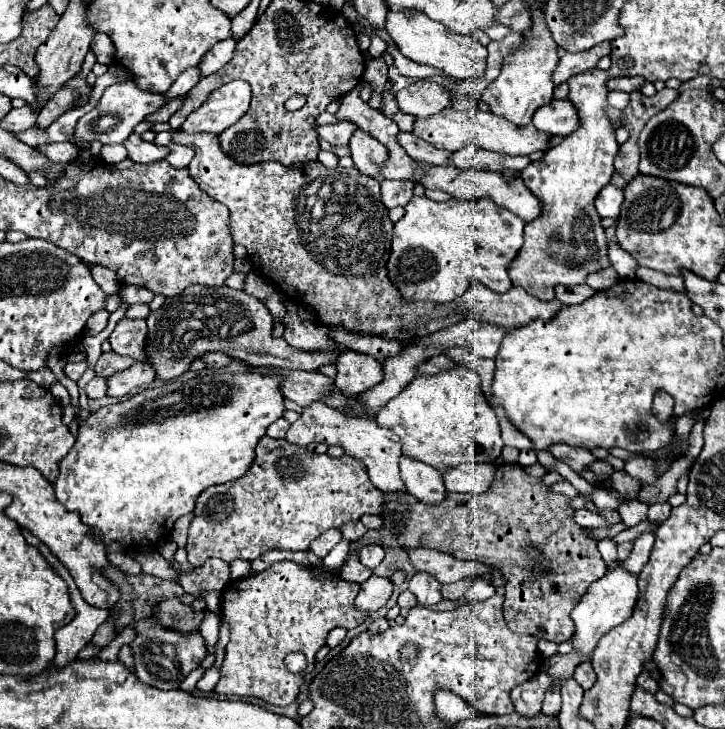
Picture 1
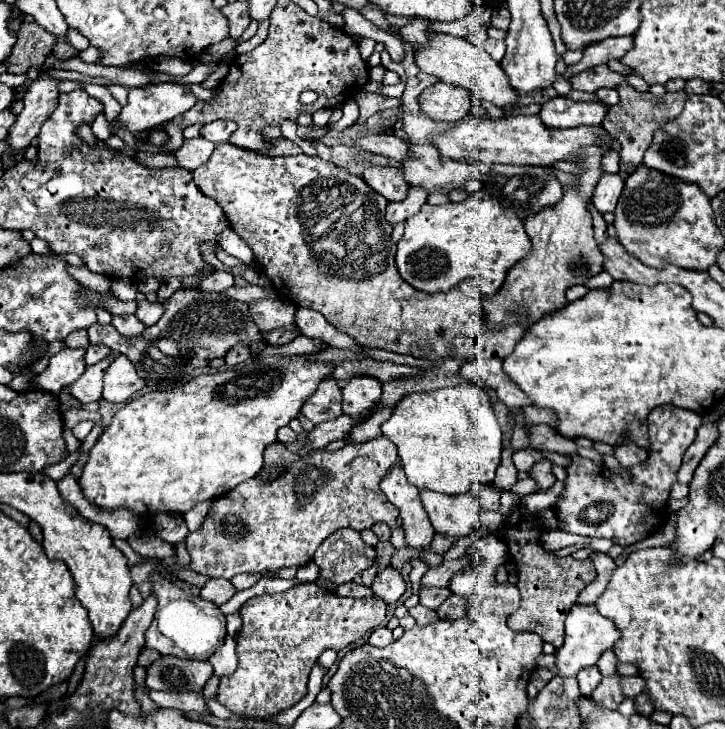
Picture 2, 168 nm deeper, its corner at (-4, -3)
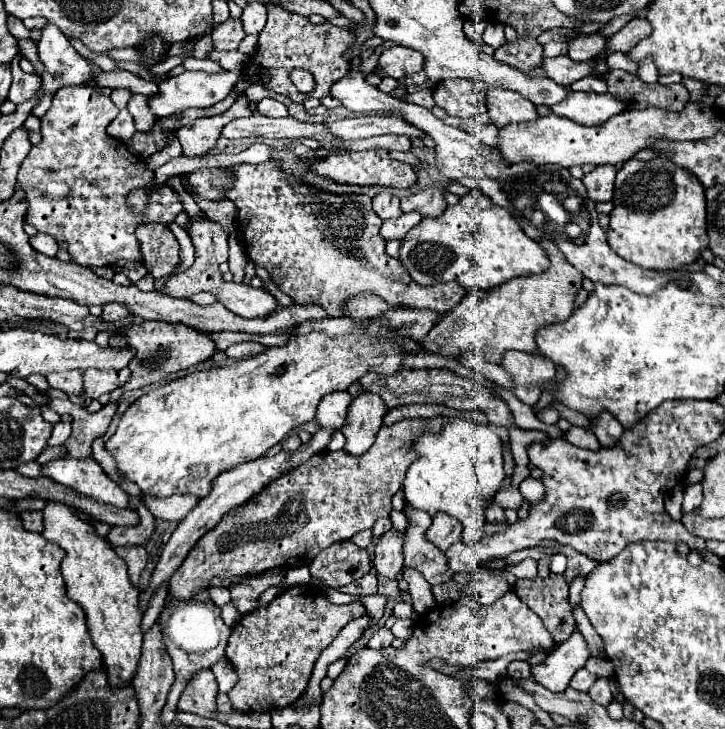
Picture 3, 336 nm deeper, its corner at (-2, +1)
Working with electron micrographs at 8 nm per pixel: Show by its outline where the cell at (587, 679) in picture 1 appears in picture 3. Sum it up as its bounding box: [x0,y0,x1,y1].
[570,668,598,692]

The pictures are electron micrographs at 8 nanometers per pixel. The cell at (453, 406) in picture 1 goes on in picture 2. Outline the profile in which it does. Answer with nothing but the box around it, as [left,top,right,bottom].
[380,384,502,494]

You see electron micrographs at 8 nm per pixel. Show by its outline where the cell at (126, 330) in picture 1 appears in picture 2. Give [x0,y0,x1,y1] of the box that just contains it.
[112,316,146,336]

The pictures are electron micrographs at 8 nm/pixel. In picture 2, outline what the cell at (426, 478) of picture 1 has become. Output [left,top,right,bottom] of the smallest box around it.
[420,488,478,538]

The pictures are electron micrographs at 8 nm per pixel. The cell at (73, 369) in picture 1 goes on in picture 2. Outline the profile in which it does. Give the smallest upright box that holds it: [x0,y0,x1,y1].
[32,348,84,394]

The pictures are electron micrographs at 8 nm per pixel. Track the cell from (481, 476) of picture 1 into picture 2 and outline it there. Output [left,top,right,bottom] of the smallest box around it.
[470,484,500,510]

